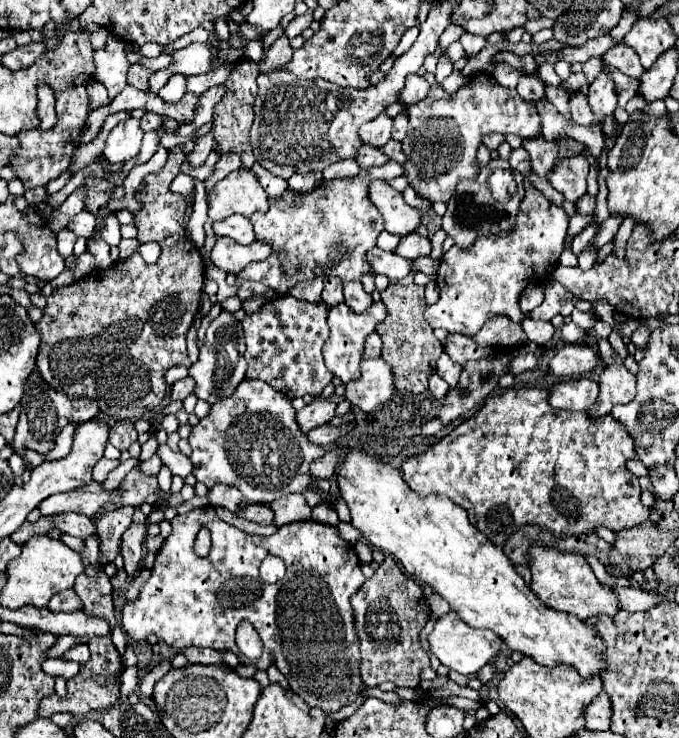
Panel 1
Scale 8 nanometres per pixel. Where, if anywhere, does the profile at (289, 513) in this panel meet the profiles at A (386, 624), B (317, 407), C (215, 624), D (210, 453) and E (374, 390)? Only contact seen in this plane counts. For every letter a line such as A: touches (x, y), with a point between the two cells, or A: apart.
A: apart
B: apart
C: touches (293, 521)
D: touches (286, 494)
E: apart

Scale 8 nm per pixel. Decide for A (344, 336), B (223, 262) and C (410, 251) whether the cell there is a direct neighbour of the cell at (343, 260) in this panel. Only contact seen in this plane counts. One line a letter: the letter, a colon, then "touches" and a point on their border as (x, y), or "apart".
A: apart
B: touches (262, 260)
C: apart

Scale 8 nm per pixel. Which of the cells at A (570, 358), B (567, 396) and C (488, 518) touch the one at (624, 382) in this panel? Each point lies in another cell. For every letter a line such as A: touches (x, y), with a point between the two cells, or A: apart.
A: touches (599, 356)
B: touches (596, 398)
C: touches (597, 416)

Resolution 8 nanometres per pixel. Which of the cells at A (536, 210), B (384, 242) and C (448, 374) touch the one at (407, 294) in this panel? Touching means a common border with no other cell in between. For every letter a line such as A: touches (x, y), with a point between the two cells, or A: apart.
A: touches (426, 319)
B: apart
C: touches (436, 361)

